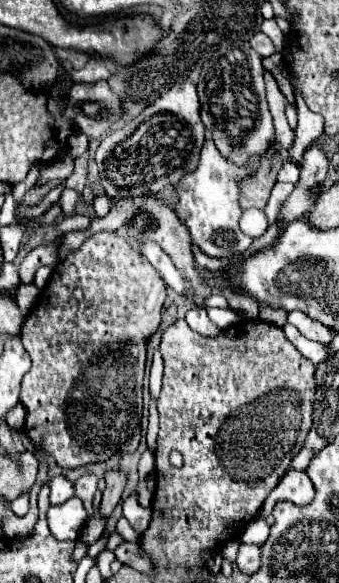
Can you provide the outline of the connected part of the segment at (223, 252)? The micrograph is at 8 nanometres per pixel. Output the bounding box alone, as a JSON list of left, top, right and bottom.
[173,138,263,258]

